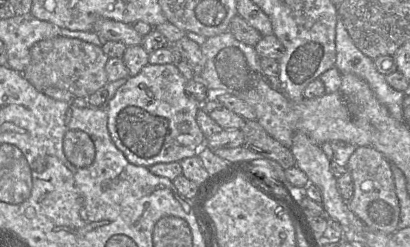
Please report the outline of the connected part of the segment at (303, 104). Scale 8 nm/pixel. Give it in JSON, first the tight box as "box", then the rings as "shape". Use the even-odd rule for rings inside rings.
{"box":[200,31,371,148],"shape":[[[230,31],[212,36],[201,45],[204,69],[200,80],[212,93],[230,93],[250,105],[257,121],[278,142],[290,148],[296,132],[305,133],[316,144],[344,141],[355,146],[371,146],[371,134],[358,127],[343,95],[325,93],[313,99],[292,102],[278,86],[276,77],[268,77],[260,67],[255,48],[237,40]]]}

